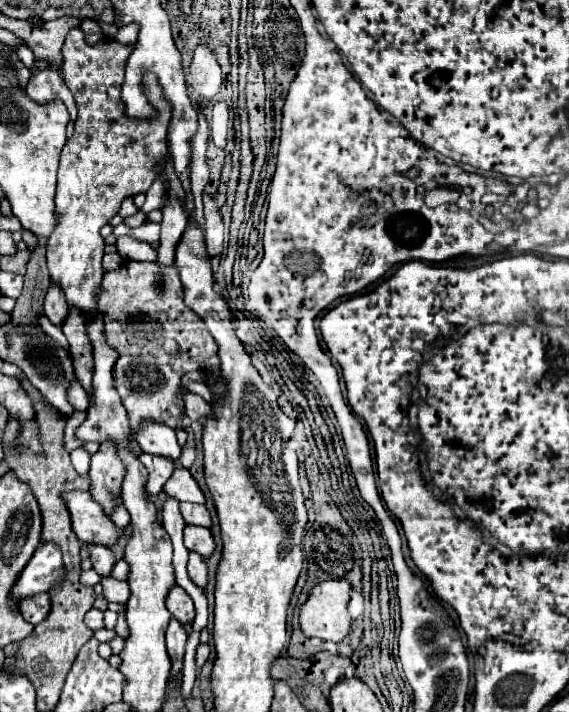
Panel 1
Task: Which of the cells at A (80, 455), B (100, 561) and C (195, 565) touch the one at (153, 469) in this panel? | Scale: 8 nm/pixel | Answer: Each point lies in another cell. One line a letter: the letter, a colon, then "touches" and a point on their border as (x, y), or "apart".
A: apart
B: apart
C: apart

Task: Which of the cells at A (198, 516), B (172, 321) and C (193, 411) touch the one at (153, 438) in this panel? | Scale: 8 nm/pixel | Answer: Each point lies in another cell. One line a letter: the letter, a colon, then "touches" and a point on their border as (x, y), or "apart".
A: apart
B: touches (155, 423)
C: apart

